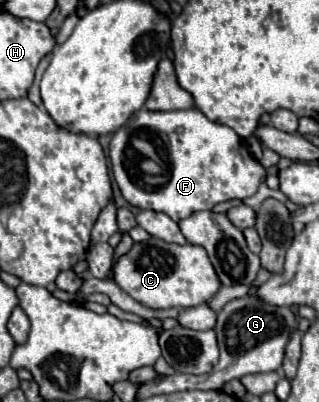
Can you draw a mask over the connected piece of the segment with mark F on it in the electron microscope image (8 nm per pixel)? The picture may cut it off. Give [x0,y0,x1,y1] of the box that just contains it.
[109,107,279,221]

